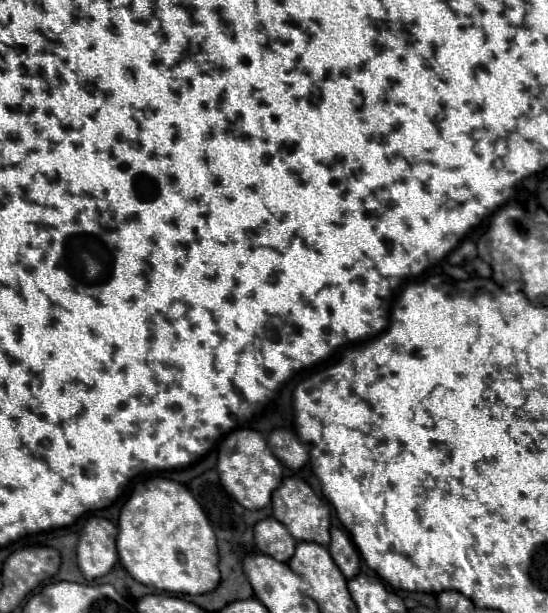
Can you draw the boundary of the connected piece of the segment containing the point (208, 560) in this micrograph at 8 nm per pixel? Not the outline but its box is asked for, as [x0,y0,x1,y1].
[116,477,220,595]

